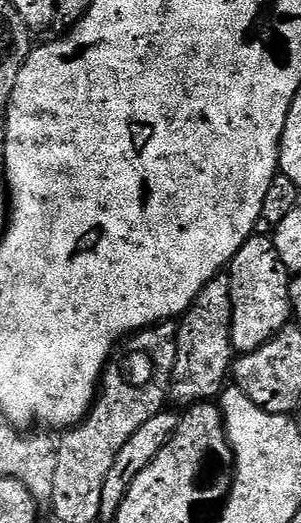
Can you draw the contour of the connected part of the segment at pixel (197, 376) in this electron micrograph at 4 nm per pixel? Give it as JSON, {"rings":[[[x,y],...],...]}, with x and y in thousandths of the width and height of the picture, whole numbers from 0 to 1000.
{"rings":[[[728,524],[651,562],[631,591],[605,598],[588,614],[585,700],[565,711],[568,774],[664,772],[698,769],[734,751],[771,711],[771,690],[784,675],[771,654],[771,562],[764,530]]]}

